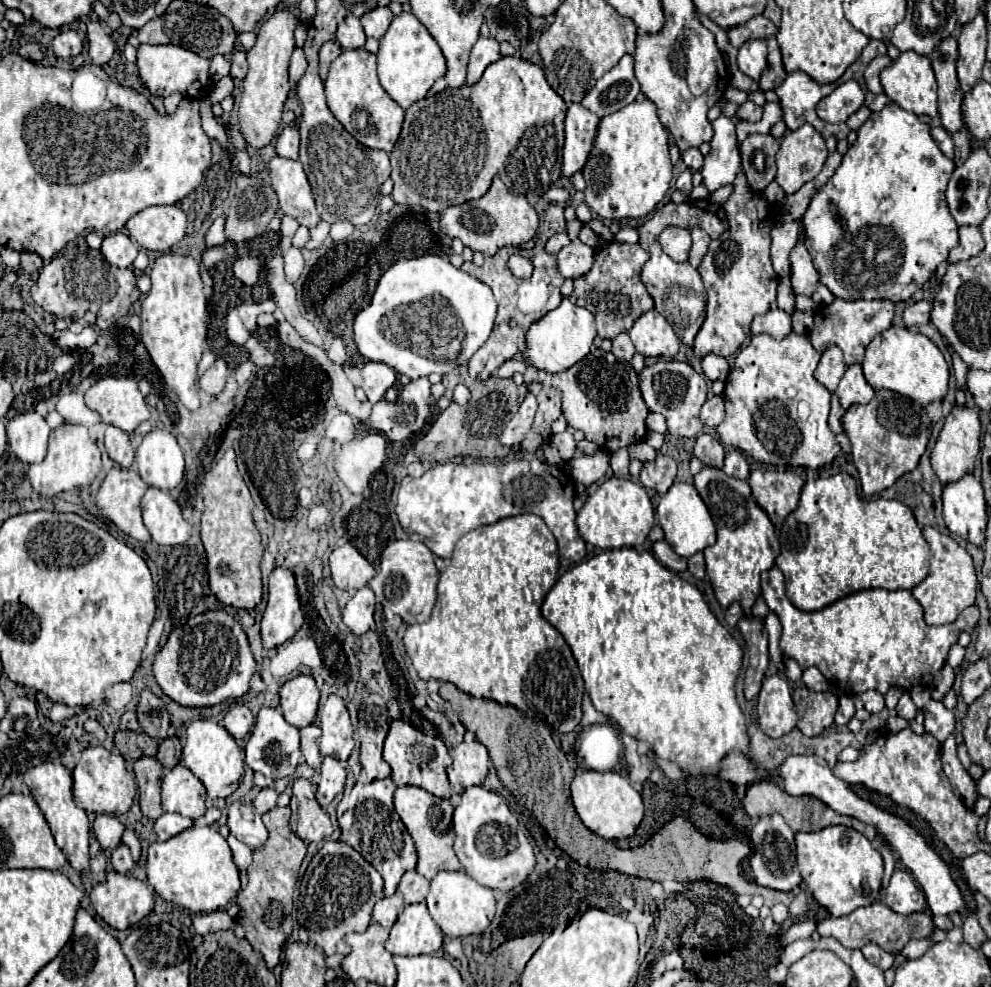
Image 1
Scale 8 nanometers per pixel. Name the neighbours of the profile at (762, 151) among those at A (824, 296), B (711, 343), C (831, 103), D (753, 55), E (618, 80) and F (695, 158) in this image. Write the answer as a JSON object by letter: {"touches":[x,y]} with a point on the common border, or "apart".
{"A":"apart","B":{"touches":[748,185]},"C":"apart","D":"apart","E":"apart","F":"apart"}

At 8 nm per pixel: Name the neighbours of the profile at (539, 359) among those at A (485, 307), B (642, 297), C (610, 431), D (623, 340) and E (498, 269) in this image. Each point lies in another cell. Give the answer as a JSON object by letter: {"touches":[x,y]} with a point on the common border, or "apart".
{"A":"apart","B":{"touches":[589,311]},"C":{"touches":[560,371]},"D":"apart","E":{"touches":[535,321]}}

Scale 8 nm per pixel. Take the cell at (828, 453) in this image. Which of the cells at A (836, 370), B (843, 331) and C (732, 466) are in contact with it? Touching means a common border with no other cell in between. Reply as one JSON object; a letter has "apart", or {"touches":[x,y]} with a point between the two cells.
{"A":{"touches":[817,379]},"B":{"touches":[812,345]},"C":{"touches":[741,451]}}

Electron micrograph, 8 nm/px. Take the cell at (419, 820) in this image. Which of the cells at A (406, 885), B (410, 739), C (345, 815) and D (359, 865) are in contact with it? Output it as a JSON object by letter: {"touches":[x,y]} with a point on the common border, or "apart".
{"A":{"touches":[421,875]},"B":{"touches":[426,790]},"C":{"touches":[397,812]},"D":"apart"}

